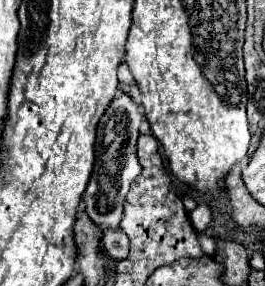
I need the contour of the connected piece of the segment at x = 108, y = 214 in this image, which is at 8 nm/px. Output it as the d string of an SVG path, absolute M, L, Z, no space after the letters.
M121 92L109 104L109 108L105 110L105 114L97 126L97 142L95 142L97 160L95 160L95 168L93 168L91 180L87 184L87 190L83 194L83 204L85 204L89 218L103 230L119 226L125 194L127 194L131 182L141 172L141 166L137 162L137 152L135 152L141 120L143 120L143 116L137 112L135 100Z

